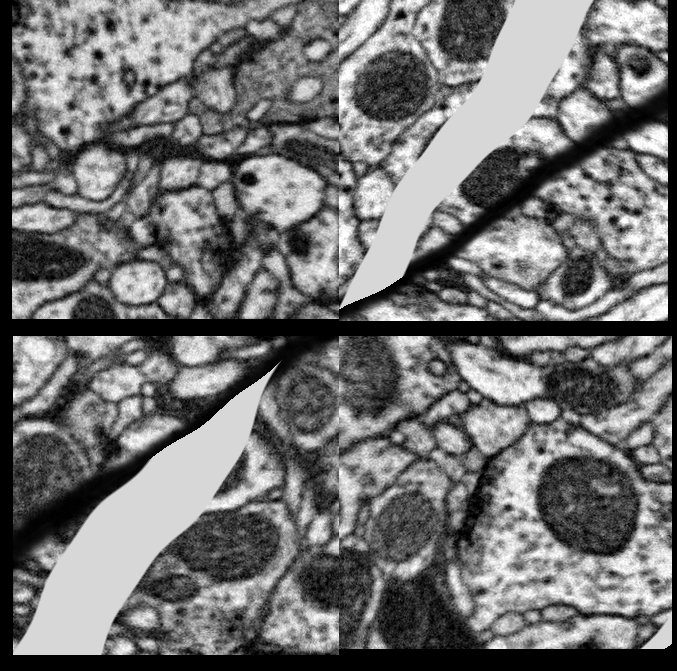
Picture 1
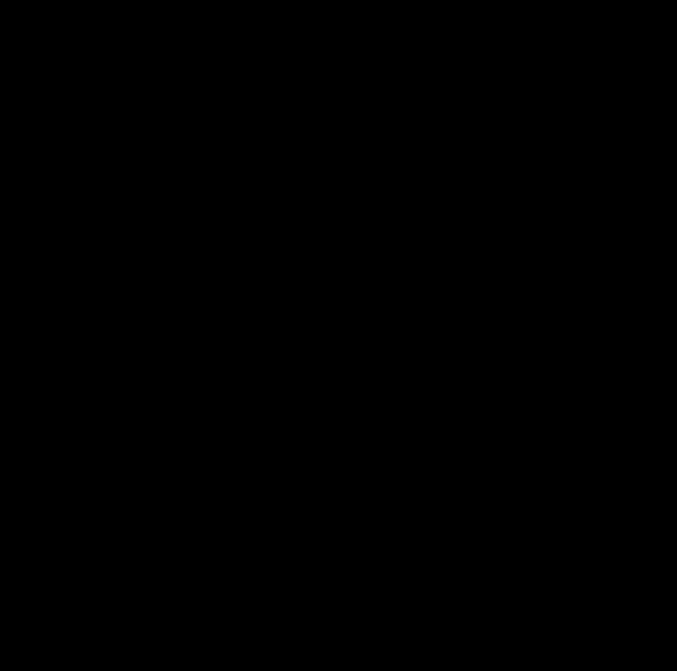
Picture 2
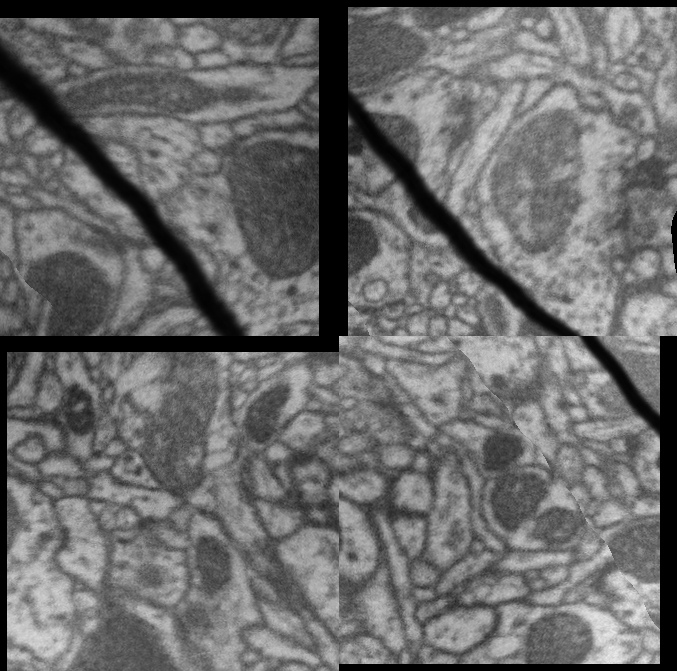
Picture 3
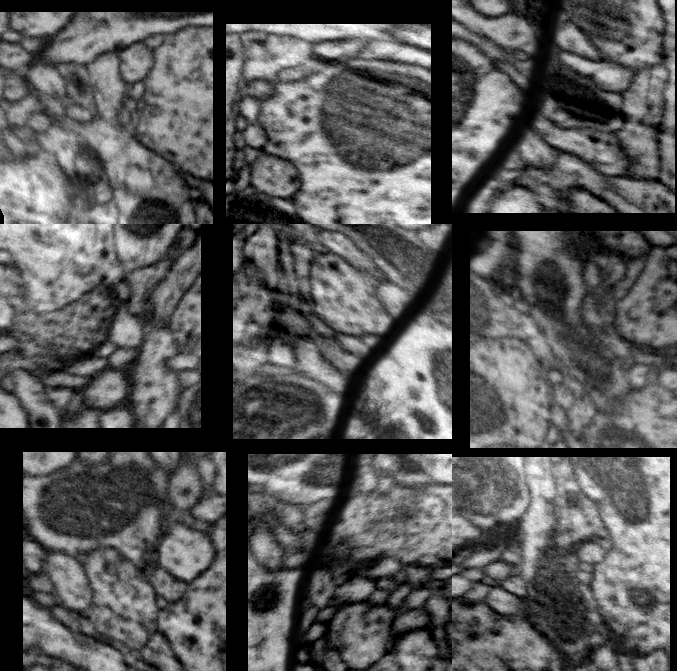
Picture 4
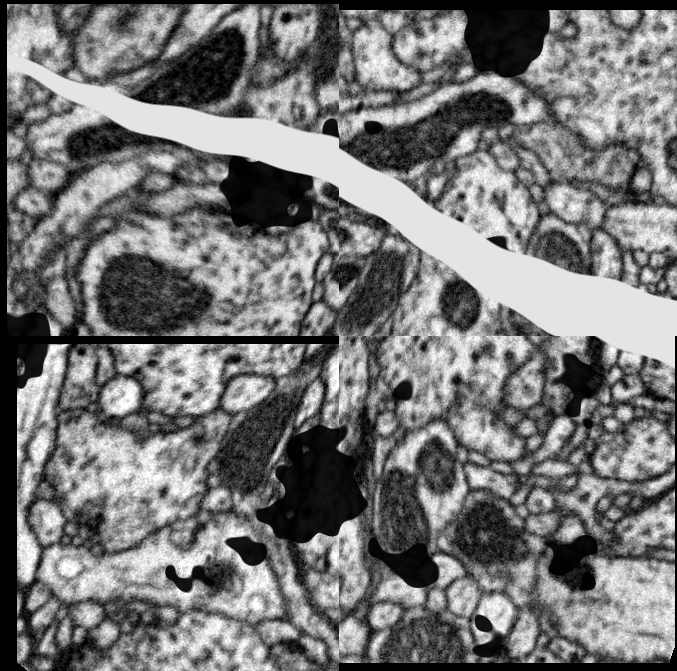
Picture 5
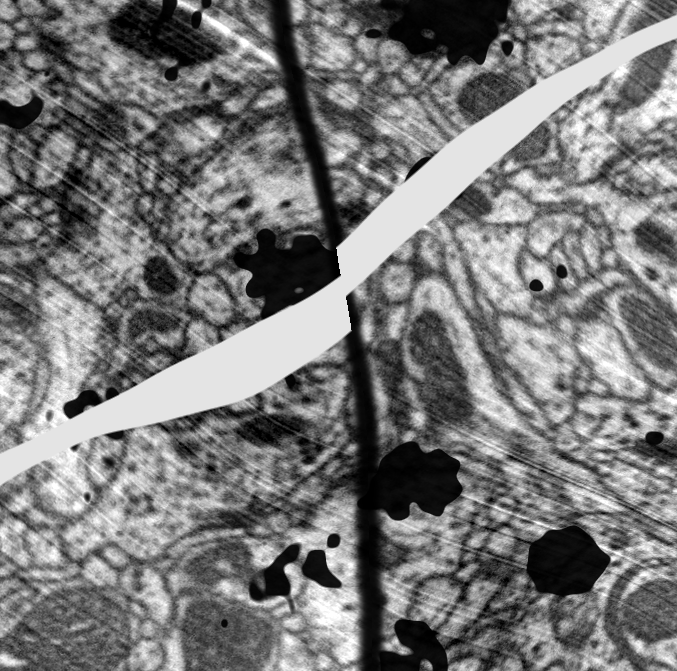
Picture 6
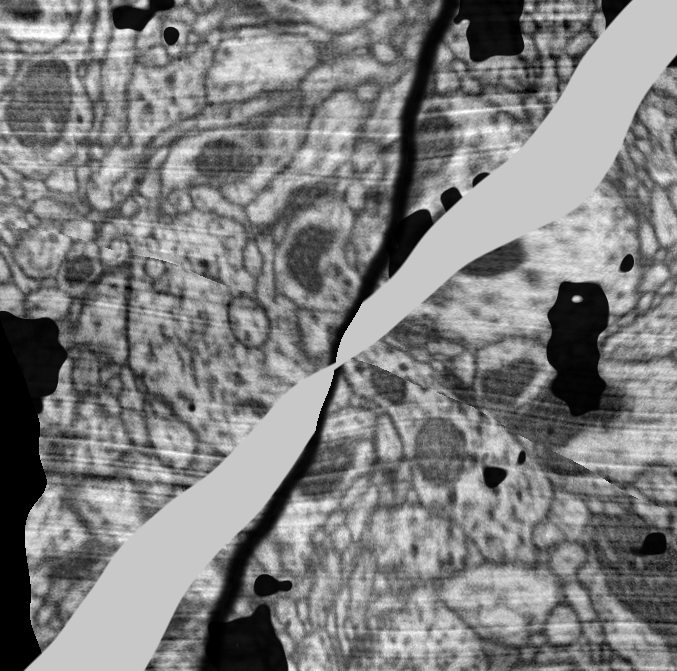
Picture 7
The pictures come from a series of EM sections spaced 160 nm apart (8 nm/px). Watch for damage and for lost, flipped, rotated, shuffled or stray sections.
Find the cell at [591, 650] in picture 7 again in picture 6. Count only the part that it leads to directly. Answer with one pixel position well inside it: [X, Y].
[11, 535]

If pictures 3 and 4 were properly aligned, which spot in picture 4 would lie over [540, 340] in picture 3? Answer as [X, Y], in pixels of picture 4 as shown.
[309, 271]

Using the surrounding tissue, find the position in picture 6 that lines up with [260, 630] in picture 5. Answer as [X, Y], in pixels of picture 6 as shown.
[31, 412]

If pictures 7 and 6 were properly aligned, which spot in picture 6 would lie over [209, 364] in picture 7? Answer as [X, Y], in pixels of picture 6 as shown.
[264, 191]

